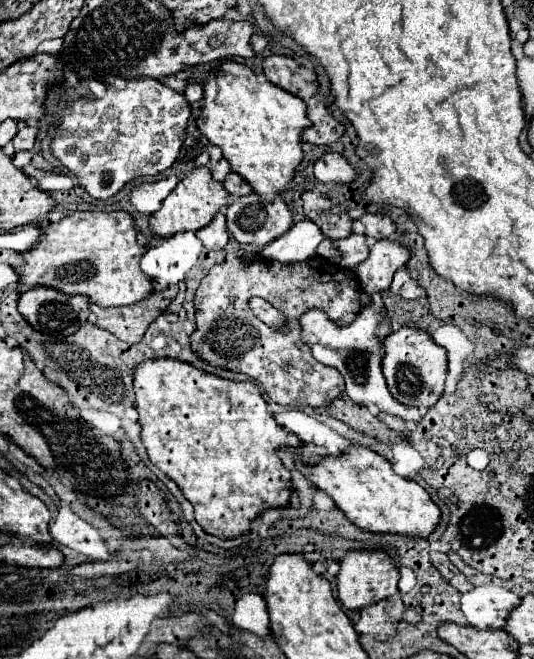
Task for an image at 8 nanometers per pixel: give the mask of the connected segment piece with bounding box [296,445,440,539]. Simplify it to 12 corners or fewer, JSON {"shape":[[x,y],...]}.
{"shape":[[374,451],[296,463],[370,533],[426,539],[440,509]]}

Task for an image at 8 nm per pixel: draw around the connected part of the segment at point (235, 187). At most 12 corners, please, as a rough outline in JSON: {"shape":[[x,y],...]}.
{"shape":[[232,171],[222,185],[232,195],[248,195],[252,187]]}

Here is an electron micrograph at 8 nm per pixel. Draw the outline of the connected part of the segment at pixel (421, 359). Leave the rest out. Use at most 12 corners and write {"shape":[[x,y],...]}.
{"shape":[[414,327],[384,339],[392,397],[432,407],[446,381],[446,351]]}

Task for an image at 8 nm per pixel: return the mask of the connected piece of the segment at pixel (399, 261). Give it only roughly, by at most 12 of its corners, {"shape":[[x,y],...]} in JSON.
{"shape":[[376,241],[356,269],[360,289],[378,293],[410,259],[398,241]]}

